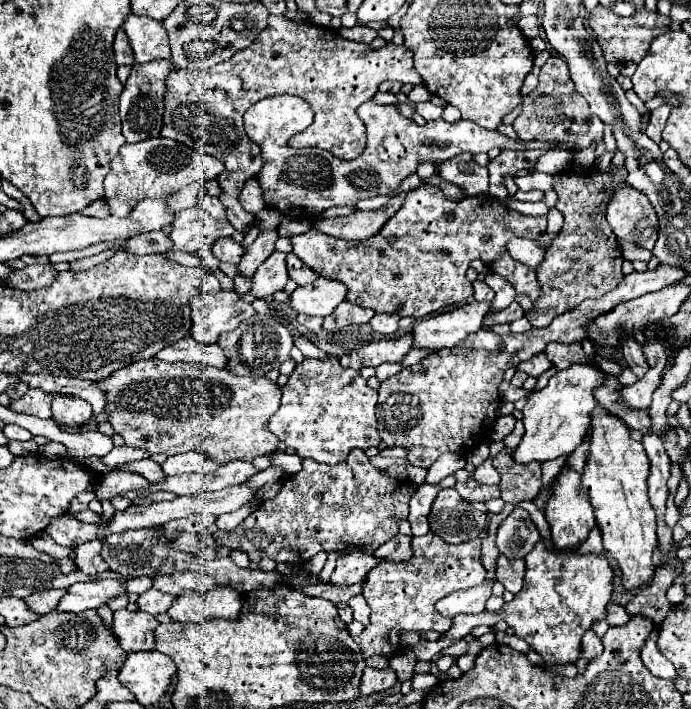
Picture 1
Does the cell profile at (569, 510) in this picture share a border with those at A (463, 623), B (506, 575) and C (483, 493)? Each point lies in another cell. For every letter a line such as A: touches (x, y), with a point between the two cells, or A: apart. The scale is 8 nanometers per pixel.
A: touches (566, 548)
B: apart
C: apart

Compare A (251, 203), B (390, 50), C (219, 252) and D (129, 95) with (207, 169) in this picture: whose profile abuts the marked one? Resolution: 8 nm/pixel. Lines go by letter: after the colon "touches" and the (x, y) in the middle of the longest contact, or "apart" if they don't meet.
A: apart
B: touches (197, 152)
C: apart
D: touches (142, 140)

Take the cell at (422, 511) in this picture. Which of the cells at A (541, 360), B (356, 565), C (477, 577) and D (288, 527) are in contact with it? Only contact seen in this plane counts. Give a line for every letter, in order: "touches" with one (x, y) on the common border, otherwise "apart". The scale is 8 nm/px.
A: apart
B: apart
C: touches (421, 535)
D: touches (409, 501)

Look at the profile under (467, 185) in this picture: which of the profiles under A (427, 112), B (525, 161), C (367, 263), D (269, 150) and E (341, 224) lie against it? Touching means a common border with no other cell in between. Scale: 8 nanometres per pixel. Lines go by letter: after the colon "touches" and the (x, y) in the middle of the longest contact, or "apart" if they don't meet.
A: apart
B: touches (488, 179)
C: touches (476, 195)
D: touches (457, 154)
E: apart

